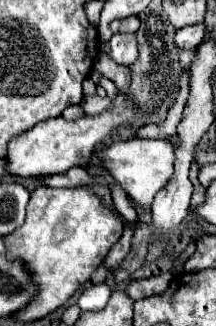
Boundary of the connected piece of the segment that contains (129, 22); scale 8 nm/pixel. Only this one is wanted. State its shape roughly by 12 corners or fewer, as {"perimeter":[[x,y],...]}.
{"perimeter":[[138,17],[112,21],[112,33],[136,33]]}

